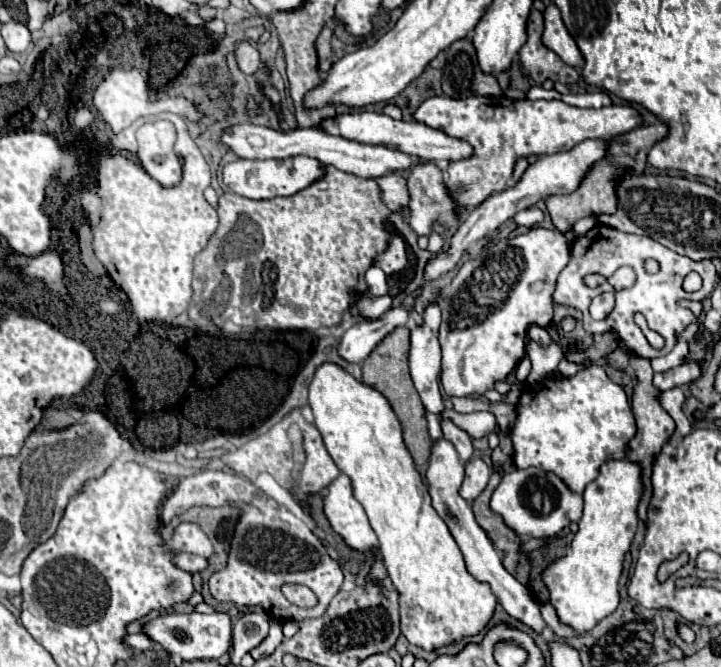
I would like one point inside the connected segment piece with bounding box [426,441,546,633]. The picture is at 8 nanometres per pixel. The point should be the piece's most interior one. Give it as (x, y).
(445, 472)

